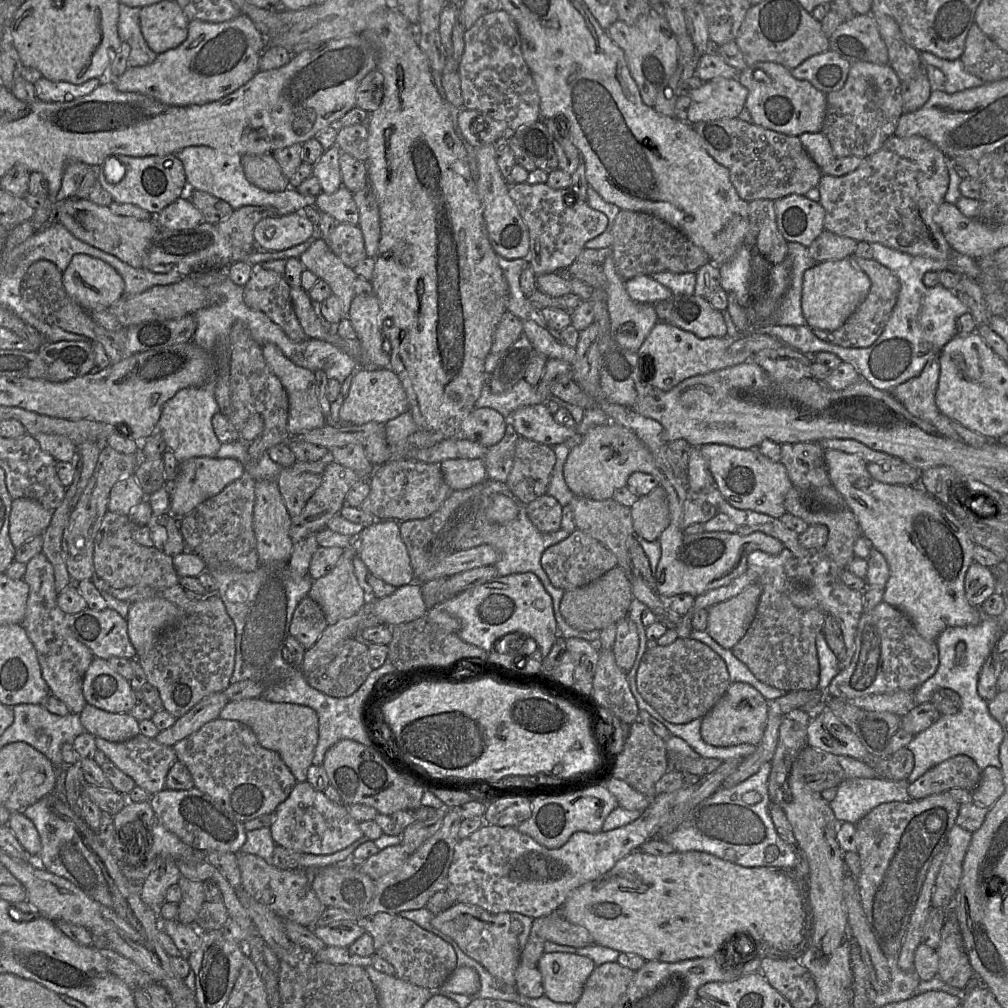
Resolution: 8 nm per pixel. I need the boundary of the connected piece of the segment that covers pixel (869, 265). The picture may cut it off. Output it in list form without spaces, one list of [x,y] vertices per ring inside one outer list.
[[[856,254],[848,259],[851,259],[869,277],[869,292],[863,302],[839,329],[827,331],[812,328],[812,331],[819,339],[838,346],[866,348],[871,346],[883,332],[896,305],[901,285],[898,277],[875,259],[860,258]]]

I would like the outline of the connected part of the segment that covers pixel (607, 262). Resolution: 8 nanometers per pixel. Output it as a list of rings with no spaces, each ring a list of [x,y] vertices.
[[[611,253],[603,262],[603,270],[607,280],[607,305],[612,336],[624,349],[637,352],[659,321],[656,310],[652,304],[631,299],[625,281],[616,271]]]

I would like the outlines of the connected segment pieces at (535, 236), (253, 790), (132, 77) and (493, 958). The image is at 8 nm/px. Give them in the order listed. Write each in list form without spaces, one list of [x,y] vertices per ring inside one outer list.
[[[546,183],[509,185],[508,194],[528,227],[530,246],[526,259],[535,276],[568,269],[585,249],[586,242],[602,234],[607,227],[605,214],[592,209],[583,200],[576,199],[570,204],[569,193],[568,188],[553,189]]]
[[[217,718],[173,745],[177,760],[185,764],[192,775],[194,787],[208,794],[238,820],[245,822],[272,813],[298,783],[281,756],[263,747],[253,730],[236,720]]]
[[[243,13],[232,20],[220,23],[193,20],[188,23],[187,38],[178,47],[158,54],[151,64],[128,67],[121,76],[107,79],[113,79],[116,88],[121,92],[147,95],[165,105],[181,107],[202,105],[222,99],[251,80],[259,71],[259,58],[265,48],[265,37]]]
[[[458,902],[435,914],[431,923],[434,928],[455,940],[465,953],[484,966],[496,980],[516,987],[516,969],[521,960],[522,948],[511,928],[511,913],[493,913],[477,905]]]

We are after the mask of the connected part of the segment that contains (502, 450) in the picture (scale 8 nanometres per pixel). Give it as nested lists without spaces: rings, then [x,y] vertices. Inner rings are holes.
[[[507,424],[503,439],[487,449],[482,458],[487,479],[505,483],[513,466],[515,443],[520,436]]]

